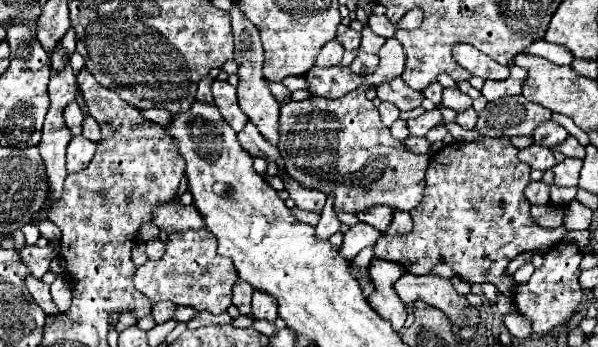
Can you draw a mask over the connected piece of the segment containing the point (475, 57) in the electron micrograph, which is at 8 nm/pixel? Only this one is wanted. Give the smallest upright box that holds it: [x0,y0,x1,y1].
[452,44,508,80]

